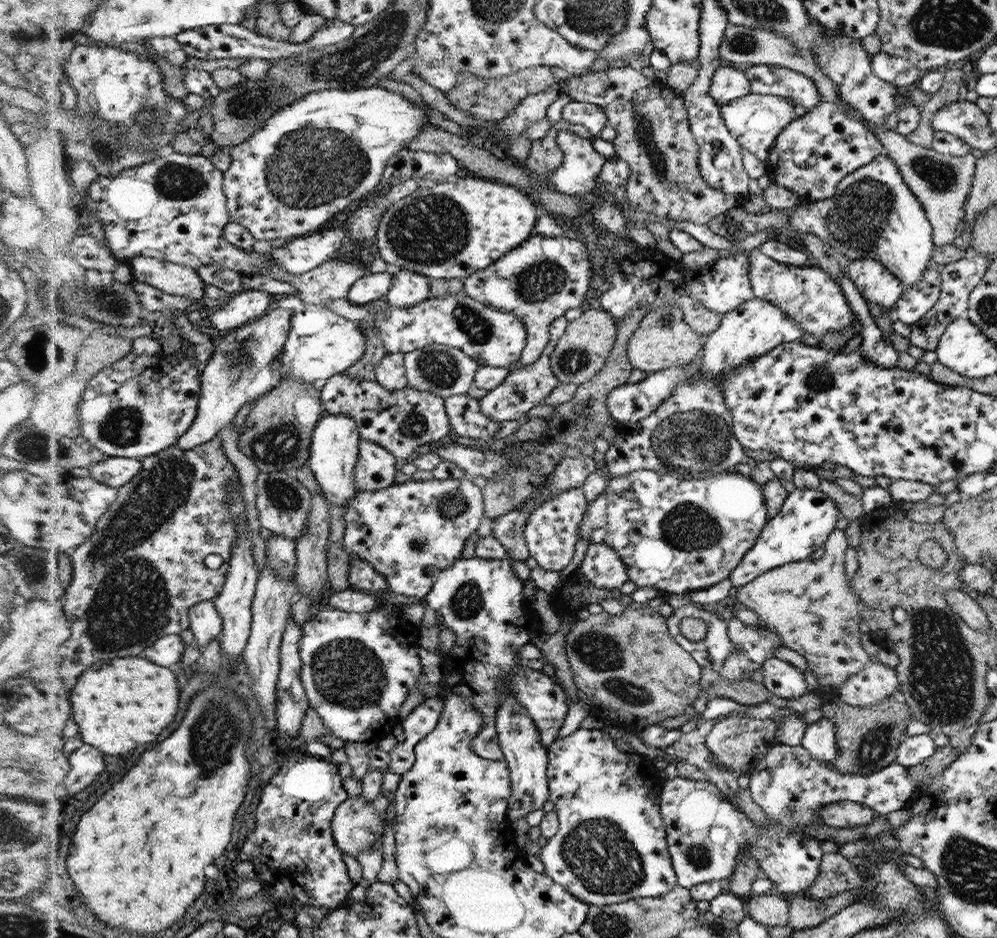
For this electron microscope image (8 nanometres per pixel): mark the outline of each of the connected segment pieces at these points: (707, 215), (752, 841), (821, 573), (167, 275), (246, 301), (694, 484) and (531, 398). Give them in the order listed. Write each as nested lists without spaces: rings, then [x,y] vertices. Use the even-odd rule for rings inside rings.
[[[612,67],[600,72],[586,72],[567,79],[564,90],[576,102],[590,102],[601,106],[607,116],[608,125],[616,130],[612,144],[615,156],[628,163],[631,170],[625,184],[627,204],[648,214],[662,216],[678,222],[693,222],[707,226],[716,216],[731,208],[742,206],[745,197],[740,194],[727,195],[706,182],[699,169],[699,143],[691,130],[686,100],[678,92],[669,89],[662,78],[649,79],[632,67]]]
[[[777,743],[759,762],[757,768],[750,772],[748,787],[752,800],[760,805],[760,808],[763,808],[774,823],[771,827],[766,828],[754,825],[744,810],[740,810],[736,804],[729,800],[729,796],[720,790],[719,786],[708,780],[695,781],[682,776],[667,779],[663,786],[663,821],[668,822],[667,842],[672,842],[671,862],[676,862],[675,874],[678,876],[678,884],[688,890],[703,882],[720,881],[725,884],[735,874],[736,866],[739,865],[740,853],[748,852],[748,858],[758,862],[760,875],[774,882],[772,892],[785,896],[787,899],[806,895],[810,885],[819,877],[820,866],[823,864],[825,854],[821,849],[822,841],[818,841],[816,838],[806,838],[802,832],[796,832],[797,828],[820,825],[817,812],[823,806],[843,800],[865,804],[876,813],[881,814],[888,814],[904,808],[907,801],[916,793],[915,781],[909,778],[907,770],[908,767],[894,762],[887,768],[873,772],[868,776],[850,774],[849,772],[844,774],[831,765],[812,758],[810,751],[802,745],[788,746]]]
[[[834,530],[827,538],[822,558],[806,558],[772,568],[757,576],[754,581],[738,587],[731,601],[734,608],[745,606],[753,610],[770,631],[780,635],[784,647],[803,656],[808,662],[808,670],[812,671],[820,688],[824,690],[839,689],[870,662],[860,644],[862,600],[852,592],[848,580],[844,578],[844,554],[848,546],[844,531]],[[792,586],[798,586],[796,592],[800,592],[800,596],[792,596]],[[804,590],[816,592],[802,594]]]
[[[142,256],[130,260],[129,264],[135,282],[147,282],[170,294],[189,296],[201,308],[207,284],[195,268]]]
[[[253,288],[243,289],[225,307],[209,318],[222,334],[263,317],[275,308],[280,296]]]
[[[640,469],[610,478],[602,495],[587,503],[578,538],[611,546],[623,559],[628,580],[634,582],[636,588],[648,586],[668,596],[691,594],[730,578],[732,570],[742,562],[763,532],[769,520],[767,516],[763,486],[735,471],[716,472],[700,480],[684,480],[664,471]]]
[[[566,317],[557,318],[552,322],[547,349],[543,351],[543,355],[539,361],[534,363],[534,365],[526,365],[526,367],[520,367],[520,369],[512,369],[500,386],[490,390],[486,396],[479,400],[480,409],[482,409],[482,415],[484,415],[484,417],[498,422],[516,421],[520,424],[530,420],[528,418],[528,411],[540,404],[559,384],[550,366],[551,355],[556,348],[556,343],[565,333],[568,323],[569,320]]]

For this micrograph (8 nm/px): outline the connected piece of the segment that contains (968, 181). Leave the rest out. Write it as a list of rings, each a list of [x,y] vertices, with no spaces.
[[[855,115],[855,117],[864,122],[884,142],[888,152],[887,156],[899,167],[904,182],[923,203],[927,217],[935,228],[935,243],[938,246],[944,246],[954,242],[963,233],[966,200],[970,196],[971,186],[974,184],[978,154],[970,152],[962,157],[939,154],[932,148],[928,149],[910,142],[907,137],[897,131],[892,131],[884,126],[869,124],[859,115]]]

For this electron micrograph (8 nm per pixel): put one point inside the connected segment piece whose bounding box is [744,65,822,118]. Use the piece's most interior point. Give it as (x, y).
(774, 80)

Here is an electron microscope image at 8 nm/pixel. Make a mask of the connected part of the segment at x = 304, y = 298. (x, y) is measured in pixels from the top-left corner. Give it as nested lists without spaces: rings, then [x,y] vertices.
[[[327,259],[320,266],[305,272],[304,274],[294,274],[288,272],[284,267],[270,267],[269,274],[275,279],[284,282],[291,282],[299,292],[300,307],[303,305],[320,305],[326,307],[329,302],[339,299],[347,299],[351,286],[364,276],[364,264],[360,261],[341,259]]]

